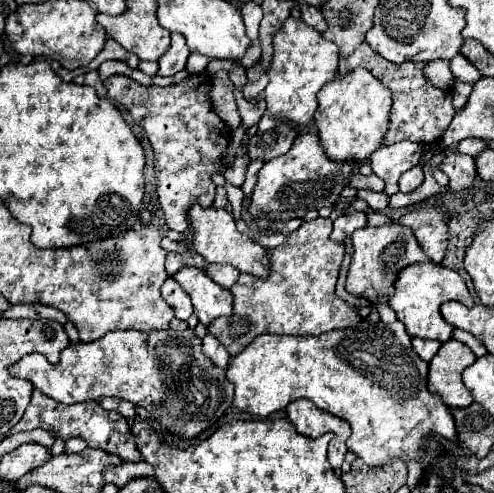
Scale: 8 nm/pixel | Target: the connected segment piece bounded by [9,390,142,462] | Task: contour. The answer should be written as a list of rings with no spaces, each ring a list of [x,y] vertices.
[[[34,390],[30,406],[26,408],[22,420],[9,433],[34,430],[34,428],[42,428],[42,430],[46,430],[52,436],[62,438],[62,440],[78,436],[78,438],[86,440],[90,448],[100,448],[100,450],[106,450],[110,454],[118,454],[126,462],[138,462],[142,458],[140,452],[138,452],[138,448],[136,448],[136,442],[134,442],[134,436],[132,436],[132,432],[128,428],[126,418],[122,418],[120,414],[104,410],[98,402],[96,404],[72,404],[72,406],[64,406],[64,404],[60,404],[60,402],[44,396],[42,392]]]

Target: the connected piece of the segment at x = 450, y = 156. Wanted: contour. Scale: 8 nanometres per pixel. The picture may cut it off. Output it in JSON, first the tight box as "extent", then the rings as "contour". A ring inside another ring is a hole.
{"extent":[438,150,476,192],"contour":[[[458,150],[448,152],[438,168],[450,178],[450,188],[454,192],[460,192],[466,186],[472,186],[472,182],[476,178],[474,158],[468,154],[460,154]]]}

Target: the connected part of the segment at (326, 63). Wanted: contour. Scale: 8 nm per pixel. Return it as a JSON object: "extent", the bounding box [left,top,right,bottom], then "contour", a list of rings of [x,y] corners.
{"extent":[264,18,338,126],"contour":[[[288,18],[282,28],[274,34],[274,60],[268,72],[268,86],[264,98],[268,112],[276,118],[284,118],[296,126],[308,126],[316,112],[316,94],[322,84],[336,76],[338,68],[338,48],[336,44],[322,38],[322,34],[302,22],[300,18]]]}

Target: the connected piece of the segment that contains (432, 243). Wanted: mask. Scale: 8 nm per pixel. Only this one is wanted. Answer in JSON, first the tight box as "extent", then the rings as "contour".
{"extent":[400,204,448,264],"contour":[[[424,204],[418,210],[412,210],[406,216],[402,216],[400,224],[414,230],[414,236],[420,248],[434,264],[442,262],[446,252],[446,242],[448,242],[448,210],[446,208]]]}

